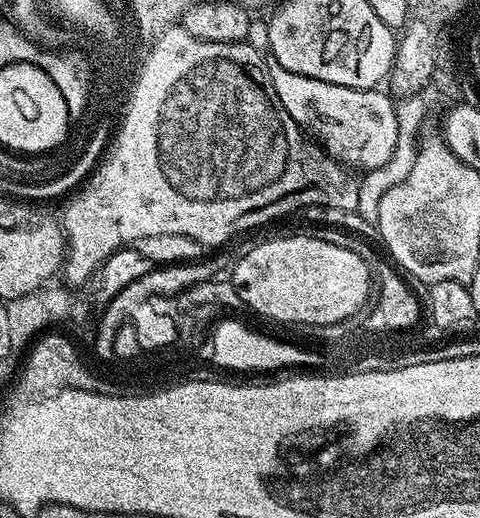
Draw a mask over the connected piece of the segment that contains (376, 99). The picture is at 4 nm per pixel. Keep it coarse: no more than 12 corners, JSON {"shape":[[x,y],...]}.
{"shape":[[275,64],[307,137],[340,165],[380,172],[398,144],[396,102]]}

